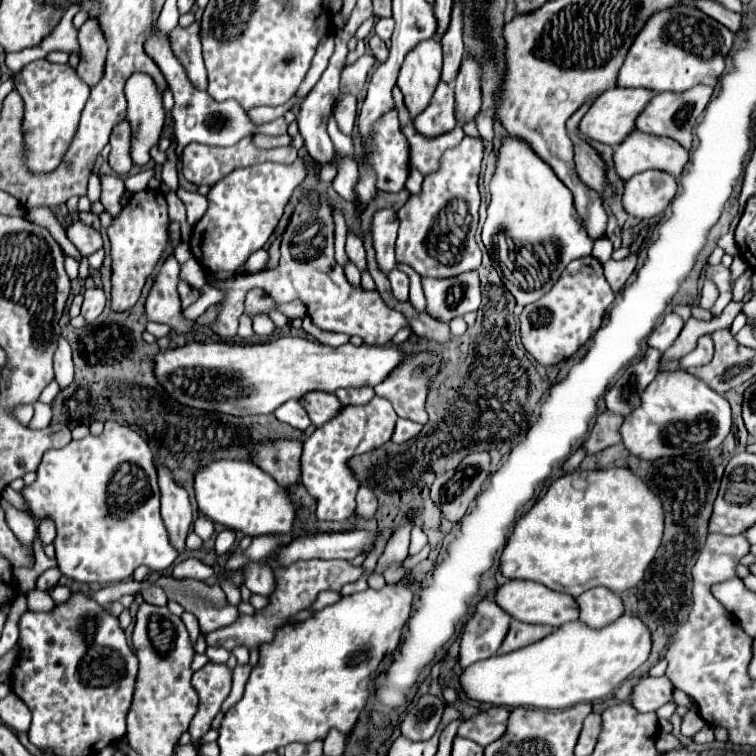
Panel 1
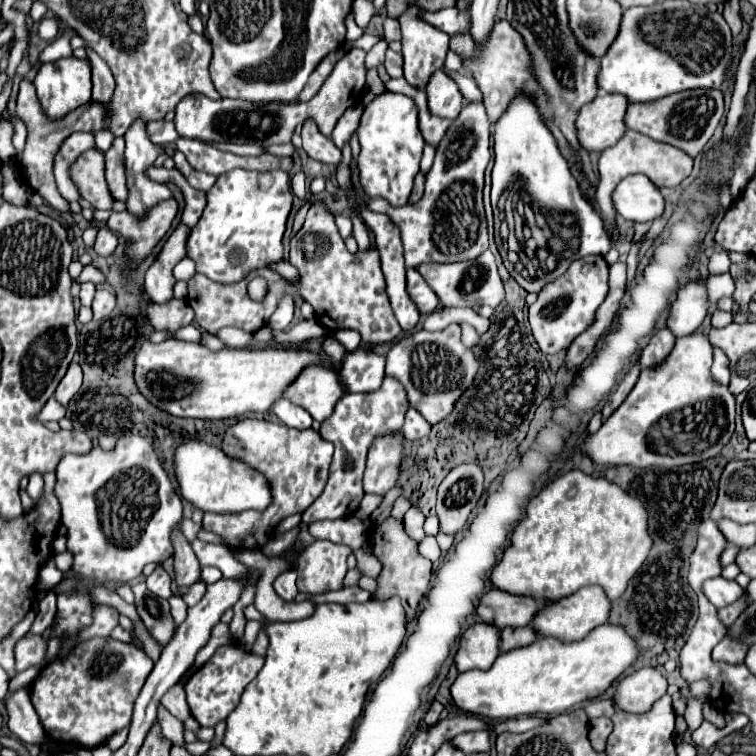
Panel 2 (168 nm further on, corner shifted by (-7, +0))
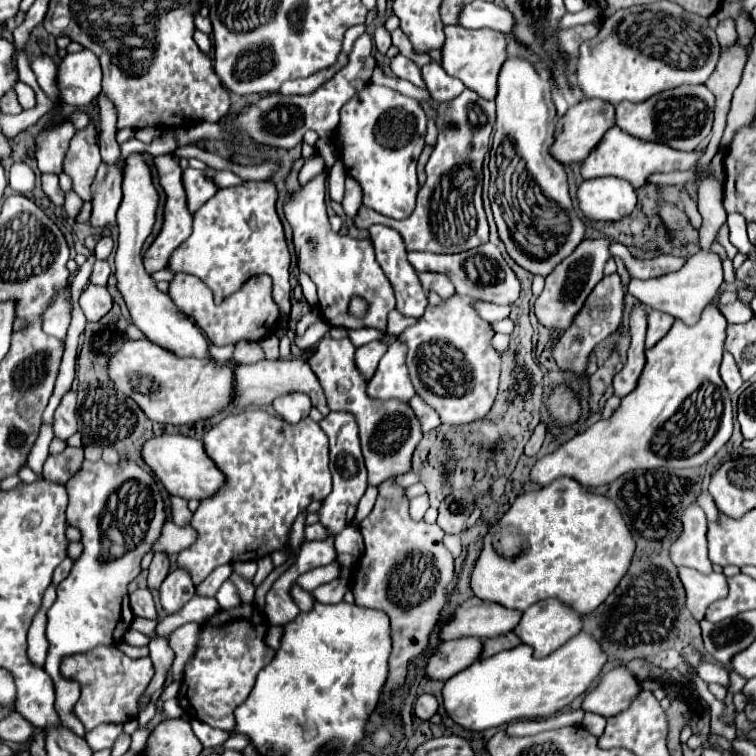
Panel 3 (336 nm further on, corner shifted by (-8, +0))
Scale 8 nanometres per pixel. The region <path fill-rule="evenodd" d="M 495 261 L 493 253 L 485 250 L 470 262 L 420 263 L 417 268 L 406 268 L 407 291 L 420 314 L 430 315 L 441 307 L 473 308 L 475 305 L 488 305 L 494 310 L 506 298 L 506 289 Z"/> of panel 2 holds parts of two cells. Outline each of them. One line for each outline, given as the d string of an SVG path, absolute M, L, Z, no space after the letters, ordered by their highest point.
M485 250L482 255L479 255L479 258L470 260L470 262L420 263L416 271L438 295L441 307L473 308L475 305L488 305L494 310L506 298L506 289L497 271L498 267L495 261L493 253Z
M406 268L406 281L407 291L420 314L430 315L441 308L438 295L429 287L416 268Z

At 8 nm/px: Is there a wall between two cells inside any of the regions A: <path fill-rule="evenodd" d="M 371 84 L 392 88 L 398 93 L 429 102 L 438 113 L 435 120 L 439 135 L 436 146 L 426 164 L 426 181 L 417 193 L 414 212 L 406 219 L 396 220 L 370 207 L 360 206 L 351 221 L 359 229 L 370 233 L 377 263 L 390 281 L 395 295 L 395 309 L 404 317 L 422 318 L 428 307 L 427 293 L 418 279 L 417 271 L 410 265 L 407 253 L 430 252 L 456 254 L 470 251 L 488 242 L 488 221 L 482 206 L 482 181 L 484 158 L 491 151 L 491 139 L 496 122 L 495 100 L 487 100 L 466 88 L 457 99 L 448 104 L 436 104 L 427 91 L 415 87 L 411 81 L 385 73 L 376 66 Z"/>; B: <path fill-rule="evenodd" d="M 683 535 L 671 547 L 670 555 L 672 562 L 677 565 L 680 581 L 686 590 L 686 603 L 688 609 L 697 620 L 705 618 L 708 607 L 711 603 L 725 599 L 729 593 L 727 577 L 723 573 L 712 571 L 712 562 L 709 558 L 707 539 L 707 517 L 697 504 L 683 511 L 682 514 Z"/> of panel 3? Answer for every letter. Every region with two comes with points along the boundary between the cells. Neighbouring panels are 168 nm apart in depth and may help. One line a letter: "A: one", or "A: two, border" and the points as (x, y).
A: two, border (366, 229), (375, 223), (390, 226), (400, 235), (404, 249), (407, 252)
B: two, border (677, 566), (691, 567), (702, 573), (712, 572)

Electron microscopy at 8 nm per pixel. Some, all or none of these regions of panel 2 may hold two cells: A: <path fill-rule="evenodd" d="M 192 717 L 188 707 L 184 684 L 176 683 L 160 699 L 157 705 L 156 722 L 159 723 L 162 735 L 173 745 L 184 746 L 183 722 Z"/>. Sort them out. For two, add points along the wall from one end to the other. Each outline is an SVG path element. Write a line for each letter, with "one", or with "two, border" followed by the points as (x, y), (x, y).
A: two, border (159, 702), (170, 713), (182, 722)

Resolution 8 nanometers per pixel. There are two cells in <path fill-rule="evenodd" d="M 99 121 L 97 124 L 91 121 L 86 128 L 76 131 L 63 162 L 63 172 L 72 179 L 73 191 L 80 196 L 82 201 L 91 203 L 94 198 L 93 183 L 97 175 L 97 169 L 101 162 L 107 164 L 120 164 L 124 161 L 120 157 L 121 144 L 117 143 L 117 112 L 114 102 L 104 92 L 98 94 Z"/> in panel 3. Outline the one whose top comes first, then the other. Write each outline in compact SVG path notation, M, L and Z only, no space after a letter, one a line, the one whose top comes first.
M104 92L98 94L99 121L97 123L97 141L101 162L107 164L120 164L124 166L124 161L120 157L121 144L117 143L117 112L114 102L107 97Z
M91 121L86 128L76 131L63 162L63 172L72 179L73 191L80 196L82 201L91 203L94 198L93 183L97 169L101 165L101 155L97 141L97 124Z

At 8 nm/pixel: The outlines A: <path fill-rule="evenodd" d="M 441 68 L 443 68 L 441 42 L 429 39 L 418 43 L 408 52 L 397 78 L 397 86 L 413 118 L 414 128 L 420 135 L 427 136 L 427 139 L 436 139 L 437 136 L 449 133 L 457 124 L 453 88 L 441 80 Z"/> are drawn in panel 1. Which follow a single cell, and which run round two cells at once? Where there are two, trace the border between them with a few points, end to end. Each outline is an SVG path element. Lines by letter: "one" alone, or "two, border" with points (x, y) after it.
A: two, border (441, 80), (435, 86), (428, 104), (413, 119)

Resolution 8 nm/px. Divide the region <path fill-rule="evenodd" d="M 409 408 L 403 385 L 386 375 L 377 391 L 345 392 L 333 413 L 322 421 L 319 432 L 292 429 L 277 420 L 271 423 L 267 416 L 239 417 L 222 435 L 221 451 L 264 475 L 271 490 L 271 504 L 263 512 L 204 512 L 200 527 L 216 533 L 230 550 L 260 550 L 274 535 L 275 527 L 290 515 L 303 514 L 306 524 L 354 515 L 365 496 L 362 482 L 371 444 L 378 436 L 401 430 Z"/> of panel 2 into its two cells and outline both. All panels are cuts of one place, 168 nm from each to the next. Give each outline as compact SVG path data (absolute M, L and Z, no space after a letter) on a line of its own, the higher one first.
M386 375L381 387L370 393L345 392L327 419L322 421L319 434L334 445L328 481L321 496L303 512L303 523L348 518L354 515L364 499L362 487L367 452L378 436L394 434L402 429L410 404L403 385L395 377Z
M249 415L248 417L239 417L234 425L228 426L221 439L221 451L235 460L242 460L249 465L251 469L259 471L264 475L271 490L271 504L261 511L245 510L240 513L215 513L204 512L200 527L209 532L216 533L222 544L228 546L230 550L260 550L265 547L270 537L274 535L275 527L290 515L303 513L312 505L323 493L330 473L330 463L334 454L334 445L331 441L326 441L315 429L292 429L280 424L279 421L267 421L267 416Z

